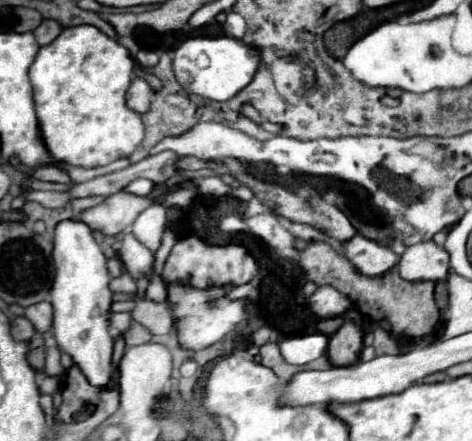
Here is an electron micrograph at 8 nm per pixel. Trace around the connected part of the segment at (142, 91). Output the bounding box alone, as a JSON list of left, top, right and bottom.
[127,77,153,113]

